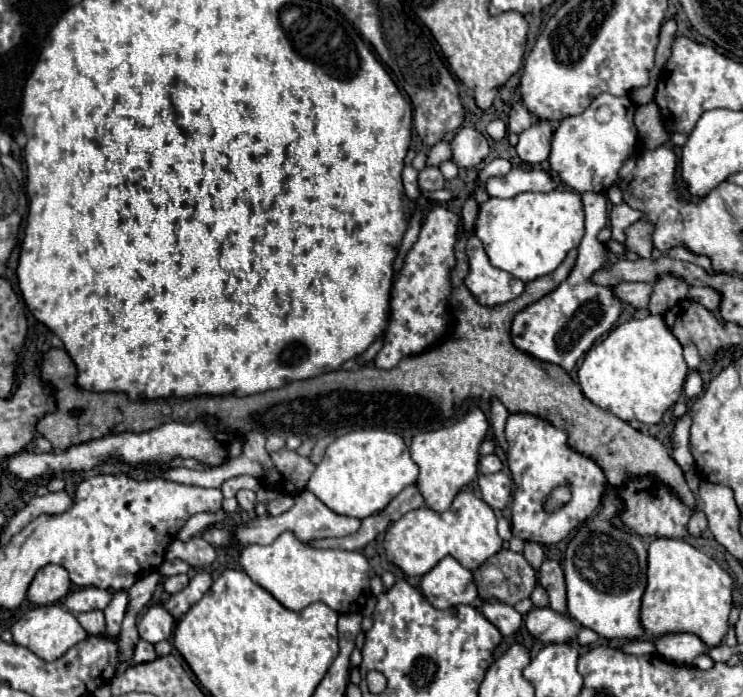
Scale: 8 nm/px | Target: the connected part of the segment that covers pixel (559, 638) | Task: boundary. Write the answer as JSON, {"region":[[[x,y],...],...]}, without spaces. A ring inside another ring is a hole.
{"region":[[[532,607],[526,613],[524,623],[530,635],[534,635],[544,643],[552,643],[552,641],[562,643],[576,637],[578,633],[574,621],[570,621],[566,615],[556,615],[556,611],[552,611],[550,607],[544,607],[544,609]]]}

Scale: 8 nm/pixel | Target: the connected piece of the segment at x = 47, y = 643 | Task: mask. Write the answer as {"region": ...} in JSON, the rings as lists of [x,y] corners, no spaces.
{"region":[[[44,605],[44,607],[34,607],[28,613],[24,613],[12,627],[12,635],[14,635],[14,643],[22,645],[26,649],[30,649],[32,653],[36,653],[40,659],[44,661],[56,661],[58,657],[62,657],[70,647],[74,647],[76,643],[84,641],[88,635],[82,629],[82,625],[78,623],[78,619],[62,609],[60,605]]]}

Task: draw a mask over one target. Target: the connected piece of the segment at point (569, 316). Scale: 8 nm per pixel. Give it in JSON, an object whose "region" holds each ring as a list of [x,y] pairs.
{"region":[[[584,193],[582,201],[586,211],[586,235],[578,247],[580,257],[572,273],[564,283],[560,283],[558,289],[554,289],[540,301],[528,305],[512,321],[512,341],[520,351],[544,363],[558,365],[564,371],[572,371],[578,359],[594,345],[598,337],[602,337],[606,331],[614,327],[614,323],[622,313],[622,303],[614,295],[612,287],[602,287],[592,283],[592,275],[596,271],[602,271],[608,265],[606,245],[598,241],[598,233],[606,225],[606,217],[608,217],[606,213],[608,199],[602,193],[600,195]]]}

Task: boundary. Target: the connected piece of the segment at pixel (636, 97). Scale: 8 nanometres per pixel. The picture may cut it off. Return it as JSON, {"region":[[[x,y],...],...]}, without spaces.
{"region":[[[636,89],[636,91],[630,91],[630,99],[636,105],[644,105],[644,103],[650,103],[654,99],[654,91],[656,89]]]}

